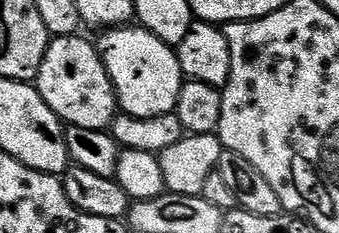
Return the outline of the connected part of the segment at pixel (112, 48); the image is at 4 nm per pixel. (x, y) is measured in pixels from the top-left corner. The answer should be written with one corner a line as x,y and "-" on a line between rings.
119,26
101,33
96,47
114,83
116,104
125,115
152,118
175,111
184,77
180,70
178,53
156,34
141,26

